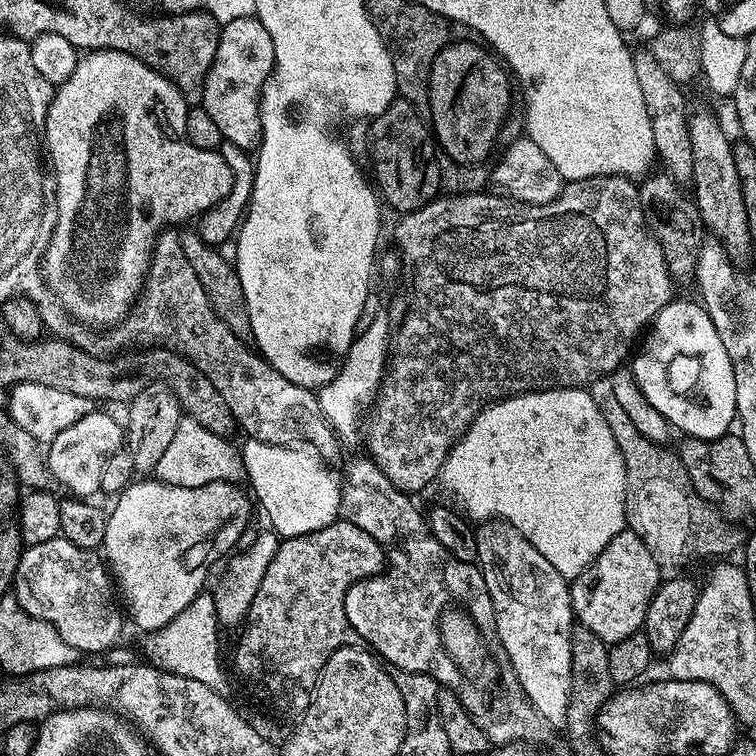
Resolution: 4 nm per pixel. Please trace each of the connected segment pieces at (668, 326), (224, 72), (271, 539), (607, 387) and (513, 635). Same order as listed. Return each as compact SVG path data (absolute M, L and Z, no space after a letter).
M673 298L660 308L660 313L652 319L642 343L631 357L631 379L650 406L664 415L677 433L685 432L683 435L693 440L717 440L720 436L729 435L731 428L728 427L731 424L733 427L736 420L734 370L730 366L730 354L726 354L726 346L722 346L718 330L714 330L710 314L703 304L692 300Z
M255 15L234 18L220 29L214 62L206 74L202 111L236 150L252 150L260 143L260 91L274 66L274 42Z
M249 438L244 442L243 475L248 476L247 487L255 503L264 507L278 535L257 531L254 542L243 549L245 552L241 556L233 555L227 561L228 581L221 592L215 593L217 618L224 626L239 625L247 617L248 608L254 602L254 594L258 594L258 586L262 586L262 574L266 574L266 566L270 566L280 545L278 537L309 536L311 532L330 526L341 515L341 477L336 477L323 464L324 460L319 455L311 456L308 452L295 452L297 449L292 446L270 445Z
M595 380L589 392L622 453L626 468L625 525L646 543L656 564L663 571L670 572L681 569L678 567L694 558L724 558L735 549L737 551L741 547L742 536L730 530L731 525L716 517L713 509L698 496L679 455L664 452L668 450L638 432L619 403L612 380Z
M484 522L475 533L475 563L484 573L497 618L495 639L512 663L515 683L545 724L567 725L574 627L569 581L511 524Z

